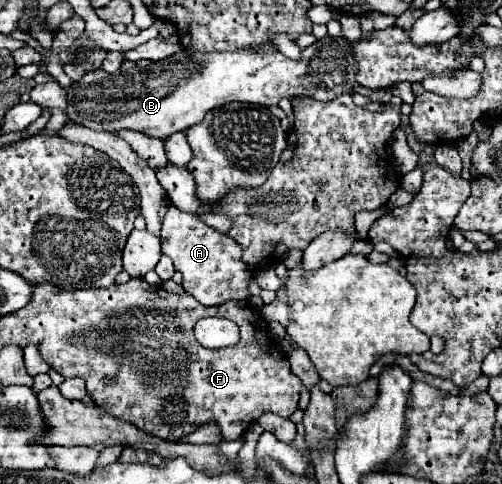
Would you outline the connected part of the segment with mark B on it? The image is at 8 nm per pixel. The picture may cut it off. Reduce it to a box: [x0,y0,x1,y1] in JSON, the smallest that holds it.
[68,37,356,139]

